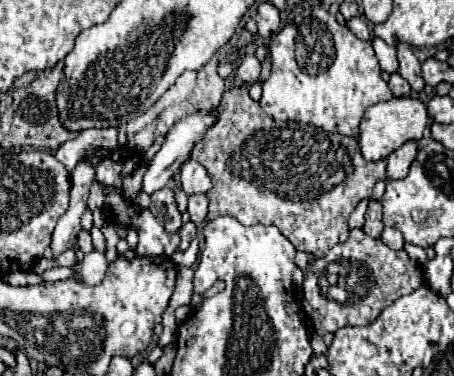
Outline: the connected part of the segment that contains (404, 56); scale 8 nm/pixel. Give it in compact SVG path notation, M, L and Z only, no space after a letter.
M403 42L397 44L397 52L399 52L399 74L409 82L413 92L423 92L425 82L421 78L421 64L415 58L415 54L411 52L411 48Z

